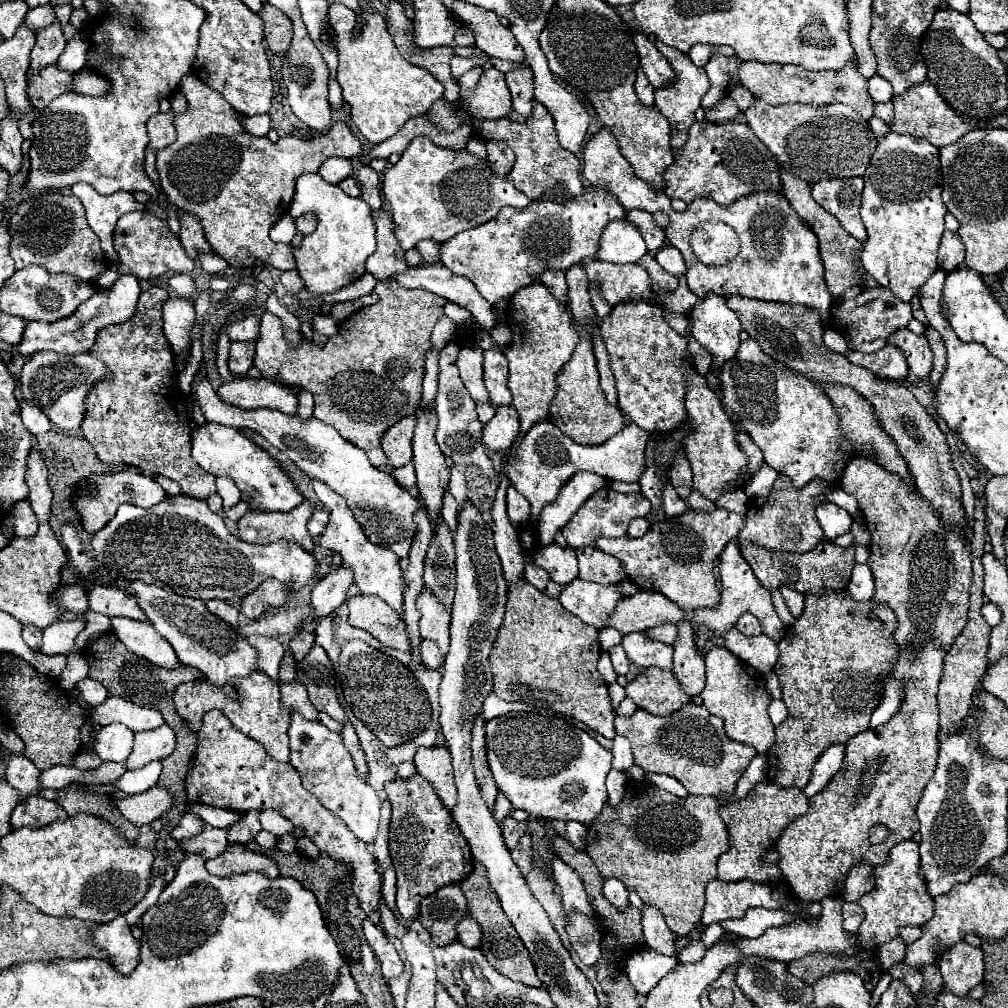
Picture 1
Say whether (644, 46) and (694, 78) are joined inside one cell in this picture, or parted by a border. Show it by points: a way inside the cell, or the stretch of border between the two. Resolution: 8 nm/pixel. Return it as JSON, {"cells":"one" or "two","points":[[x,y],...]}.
{"cells":"two","points":[[654,42],[655,47],[669,61],[673,71],[676,73],[675,81],[672,84],[654,90]]}

